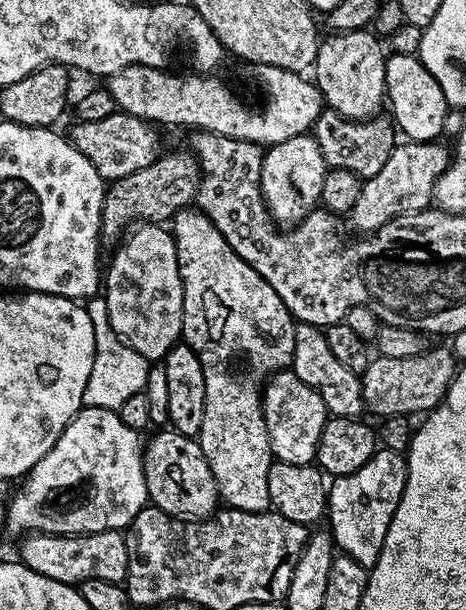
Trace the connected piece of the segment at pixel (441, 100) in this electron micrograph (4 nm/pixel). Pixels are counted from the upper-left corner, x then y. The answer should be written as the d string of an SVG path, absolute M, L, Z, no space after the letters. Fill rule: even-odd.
M390 54L386 61L386 100L393 111L396 128L410 141L434 141L443 133L449 106L435 77L414 54Z

